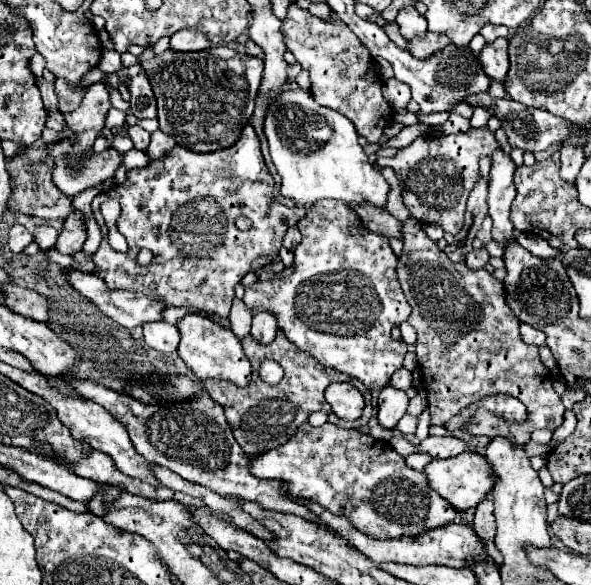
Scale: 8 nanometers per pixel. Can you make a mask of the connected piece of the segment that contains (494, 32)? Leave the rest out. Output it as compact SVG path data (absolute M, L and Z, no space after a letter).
M486 24L486 26L480 30L480 34L484 36L486 42L492 42L492 40L496 40L496 38L500 38L500 36L508 38L508 36L510 36L510 30L508 30L506 26L492 26L492 24Z

